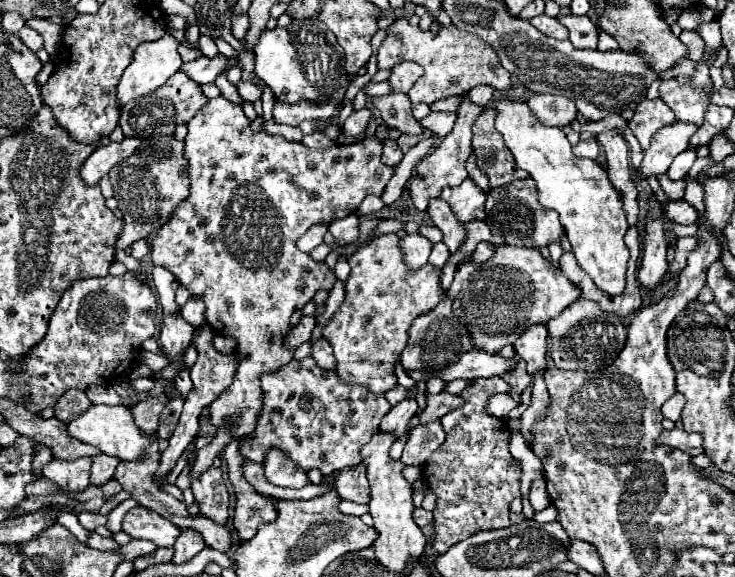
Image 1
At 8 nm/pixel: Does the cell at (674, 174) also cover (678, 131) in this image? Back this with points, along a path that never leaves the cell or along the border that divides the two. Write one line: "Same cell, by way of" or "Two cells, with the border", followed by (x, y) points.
Two cells, with the border (666, 174), (673, 160), (690, 147)

